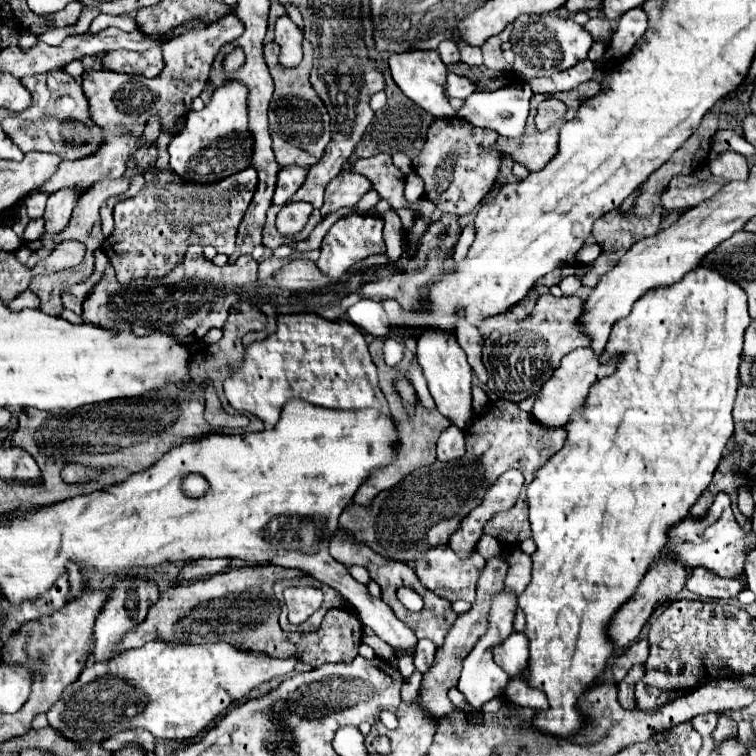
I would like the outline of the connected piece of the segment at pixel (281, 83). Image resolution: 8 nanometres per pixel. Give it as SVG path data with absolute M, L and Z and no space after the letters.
M305 39L303 41L303 61L297 67L283 67L279 63L279 45L271 41L265 45L265 61L275 81L275 93L273 93L271 107L269 107L269 129L273 137L275 159L279 167L289 167L289 165L311 167L313 163L321 159L323 149L331 139L327 109L309 83L313 47Z

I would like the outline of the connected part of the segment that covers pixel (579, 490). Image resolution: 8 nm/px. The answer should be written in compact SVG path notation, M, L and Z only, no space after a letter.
M697 267L693 271L689 271L683 281L669 285L669 287L661 287L661 289L653 289L649 293L645 293L645 297L641 297L635 305L633 311L617 321L617 325L613 325L609 343L605 347L605 355L603 361L607 361L611 355L621 355L621 363L617 365L617 371L609 377L603 377L601 381L593 383L583 407L583 415L575 415L569 423L567 423L567 441L565 445L555 453L555 457L551 457L535 475L533 483L527 487L527 497L529 497L529 521L531 521L531 533L533 533L533 541L537 545L537 551L531 555L533 561L533 571L531 571L531 583L527 585L527 589L523 591L523 595L519 597L519 607L525 613L525 635L529 637L529 661L527 667L523 669L523 677L525 683L533 689L541 689L547 699L549 699L549 709L547 711L537 711L535 717L531 719L531 727L539 733L545 735L553 735L557 739L567 739L571 735L577 735L585 725L591 723L589 715L585 715L577 703L581 699L581 695L585 691L589 691L593 685L597 685L597 681L601 679L601 675L607 669L609 659L615 655L615 645L611 641L611 637L607 635L609 623L615 617L615 613L621 609L621 605L625 605L633 593L637 591L639 583L643 581L647 569L651 567L651 563L659 557L661 549L667 545L669 541L669 529L673 529L675 525L679 525L687 515L691 505L697 501L697 497L707 489L707 485L713 479L713 473L723 457L723 453L729 447L731 435L733 435L733 401L735 401L735 393L739 387L739 361L741 361L741 349L743 349L743 333L749 325L749 313L747 313L747 295L741 287L733 285L731 281L727 281L725 277L721 277L719 273L705 269L705 267Z

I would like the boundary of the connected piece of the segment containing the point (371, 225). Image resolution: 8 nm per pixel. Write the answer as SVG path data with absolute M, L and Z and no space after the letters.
M351 213L341 217L337 223L331 225L331 229L327 231L323 243L321 243L321 257L317 261L317 267L329 275L329 277L341 277L347 269L351 269L355 263L359 263L361 259L373 255L373 253L383 253L385 251L385 243L383 243L383 221L377 215L371 213Z

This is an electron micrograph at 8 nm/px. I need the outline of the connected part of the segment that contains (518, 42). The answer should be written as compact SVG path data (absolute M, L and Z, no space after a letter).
M521 15L513 21L511 45L517 55L513 71L515 75L529 81L533 77L547 77L555 71L565 71L577 65L579 61L585 61L587 51L593 45L593 39L573 19L559 19L549 15Z

